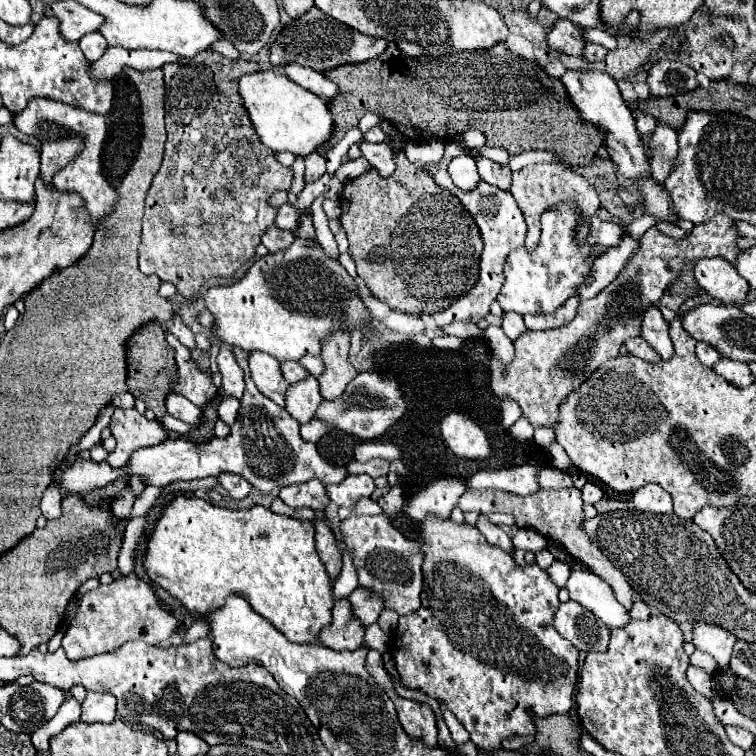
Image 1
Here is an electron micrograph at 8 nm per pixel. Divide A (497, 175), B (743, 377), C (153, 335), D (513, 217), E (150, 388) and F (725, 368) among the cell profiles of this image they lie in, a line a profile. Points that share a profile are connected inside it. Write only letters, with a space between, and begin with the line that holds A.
A
B F
C E
D

